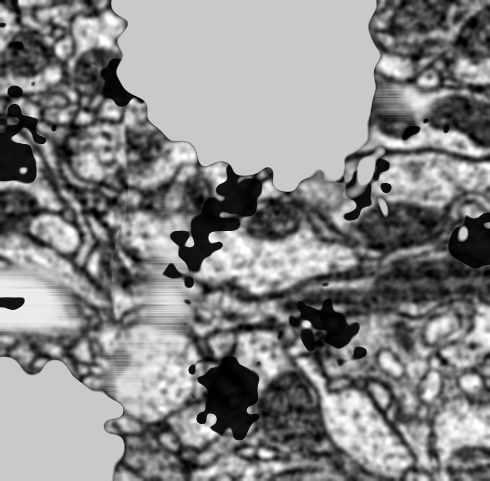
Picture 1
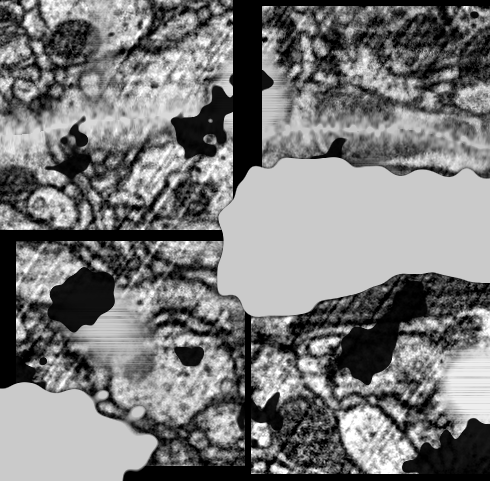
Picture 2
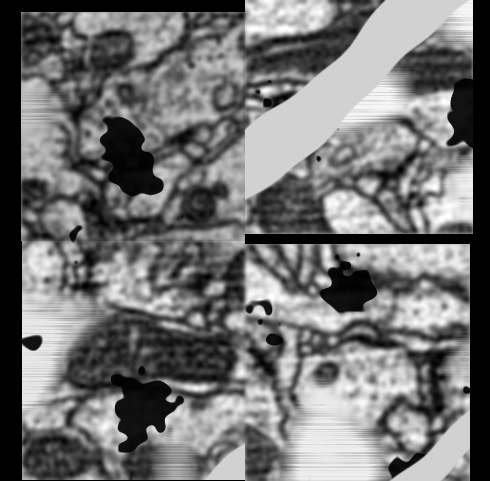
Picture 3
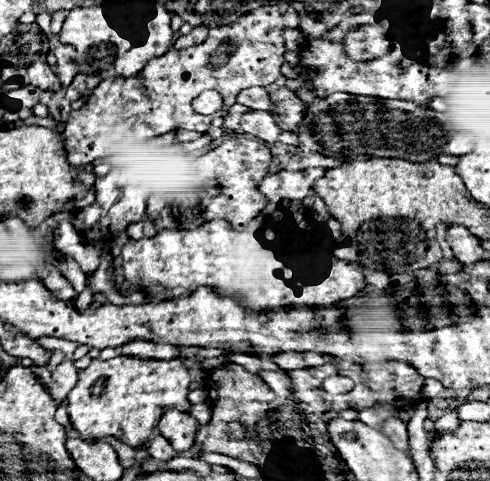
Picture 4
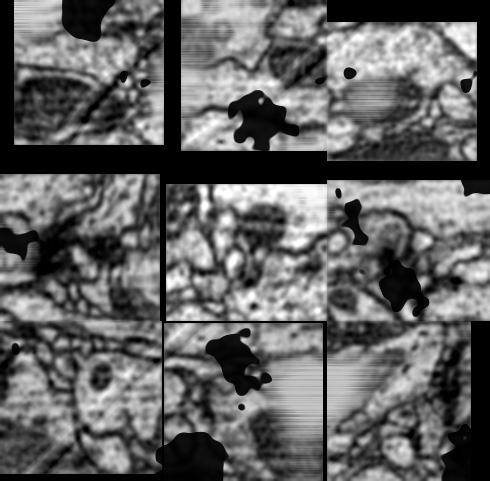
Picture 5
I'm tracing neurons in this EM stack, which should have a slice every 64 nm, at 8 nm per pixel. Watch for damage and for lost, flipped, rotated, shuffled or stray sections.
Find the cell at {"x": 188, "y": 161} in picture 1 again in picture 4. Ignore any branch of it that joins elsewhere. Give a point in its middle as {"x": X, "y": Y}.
{"x": 121, "y": 195}

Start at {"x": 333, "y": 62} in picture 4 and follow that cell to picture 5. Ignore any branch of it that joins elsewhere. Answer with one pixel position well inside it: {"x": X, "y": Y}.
{"x": 103, "y": 57}

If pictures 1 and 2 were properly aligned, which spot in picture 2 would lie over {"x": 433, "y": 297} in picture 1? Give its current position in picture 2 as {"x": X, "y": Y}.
{"x": 447, "y": 307}

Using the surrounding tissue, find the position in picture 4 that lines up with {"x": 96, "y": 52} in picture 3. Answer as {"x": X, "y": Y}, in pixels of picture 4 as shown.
{"x": 84, "y": 59}

